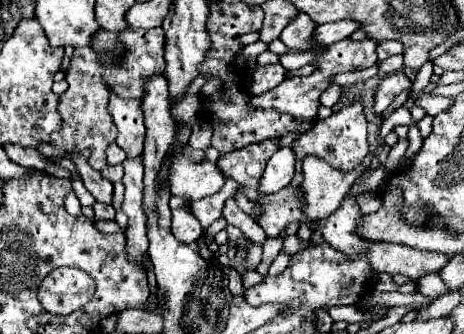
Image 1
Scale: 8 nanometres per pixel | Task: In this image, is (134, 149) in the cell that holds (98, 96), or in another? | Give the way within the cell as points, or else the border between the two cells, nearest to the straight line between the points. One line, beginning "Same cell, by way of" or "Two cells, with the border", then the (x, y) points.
Two cells, with the border (110, 91), (107, 110), (108, 113), (111, 115), (111, 118), (113, 119), (115, 126), (117, 127), (116, 142)

